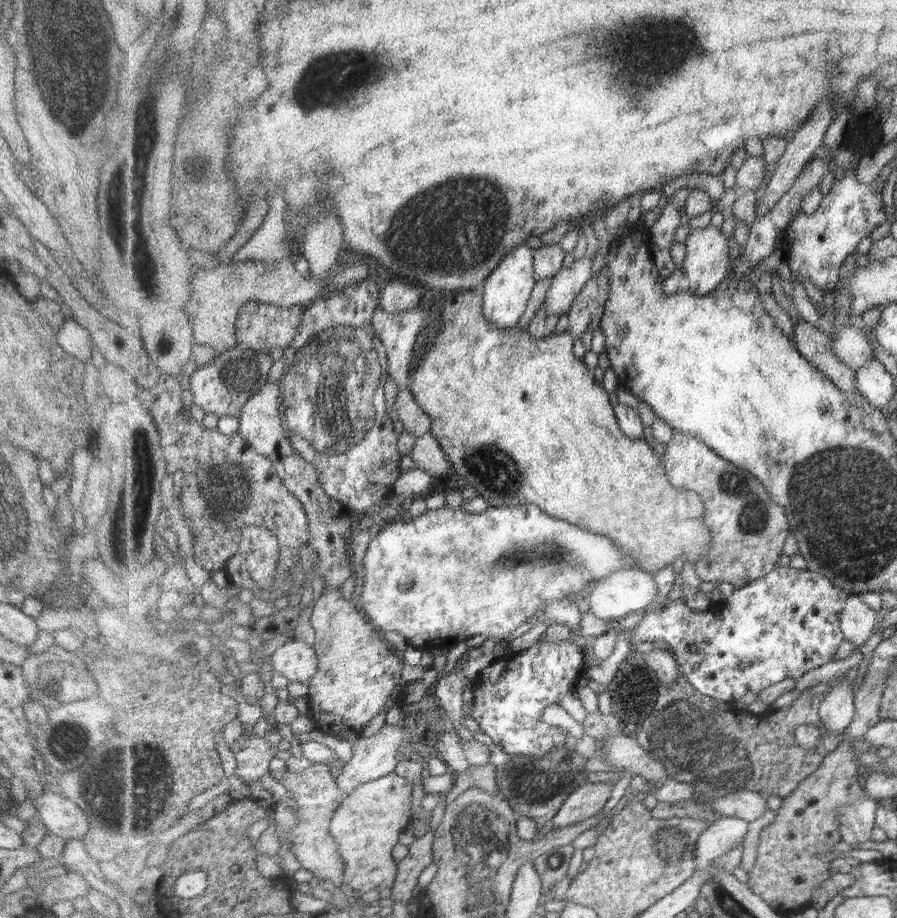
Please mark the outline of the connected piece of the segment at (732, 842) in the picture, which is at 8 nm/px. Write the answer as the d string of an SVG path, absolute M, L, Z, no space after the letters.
M738 817L719 818L696 842L696 860L699 867L706 867L715 859L733 850L749 832L749 822Z

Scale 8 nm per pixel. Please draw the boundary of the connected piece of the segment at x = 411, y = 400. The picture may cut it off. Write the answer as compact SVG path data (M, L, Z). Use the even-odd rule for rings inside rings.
M409 385L399 390L396 410L404 429L413 436L421 438L432 432L432 418L417 403Z

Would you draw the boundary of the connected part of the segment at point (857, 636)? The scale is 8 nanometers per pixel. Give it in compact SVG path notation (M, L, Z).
M851 594L840 620L846 640L856 647L863 646L875 632L877 615L877 611L867 606L857 594Z

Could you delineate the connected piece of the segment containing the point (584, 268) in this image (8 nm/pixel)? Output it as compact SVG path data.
M584 256L575 261L568 269L565 267L553 277L542 307L548 313L565 314L573 307L581 290L594 275L593 256Z

